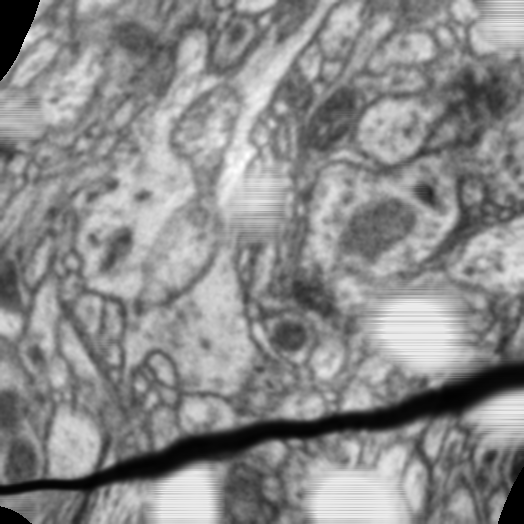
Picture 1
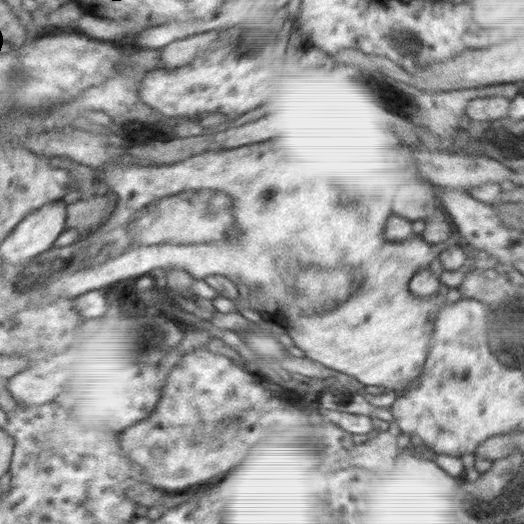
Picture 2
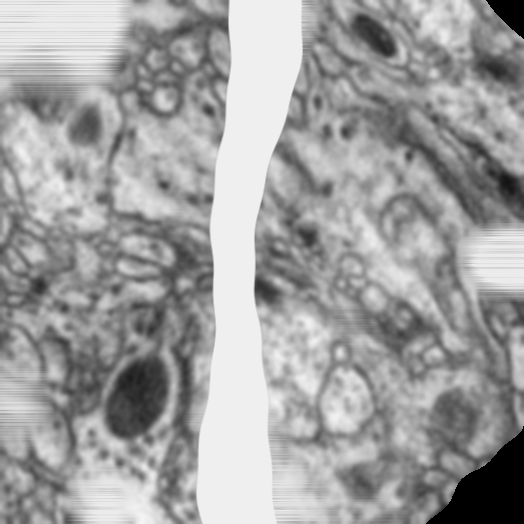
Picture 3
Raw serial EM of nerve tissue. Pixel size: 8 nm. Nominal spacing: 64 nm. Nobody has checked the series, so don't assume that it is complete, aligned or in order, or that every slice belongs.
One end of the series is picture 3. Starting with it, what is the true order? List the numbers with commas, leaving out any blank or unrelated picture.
3, 2, 1

